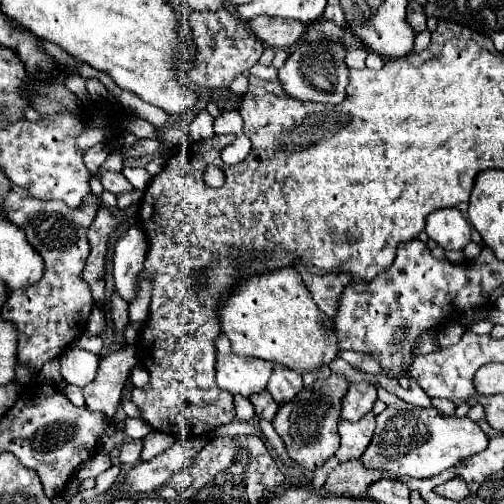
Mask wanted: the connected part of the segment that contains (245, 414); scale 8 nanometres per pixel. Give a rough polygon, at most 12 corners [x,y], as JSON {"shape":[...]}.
{"shape":[[235,394],[233,404],[239,420],[255,416],[249,398]]}

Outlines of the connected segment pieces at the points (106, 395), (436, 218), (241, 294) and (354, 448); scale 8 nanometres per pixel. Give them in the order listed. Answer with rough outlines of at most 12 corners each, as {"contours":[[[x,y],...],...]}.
{"contours":[[[135,350],[101,358],[95,380],[83,386],[85,406],[115,416]],[[457,208],[427,218],[425,232],[445,250],[463,250],[471,226]],[[293,266],[217,308],[237,356],[299,374],[339,350]],[[375,414],[339,422],[339,462],[361,458],[375,430]]]}

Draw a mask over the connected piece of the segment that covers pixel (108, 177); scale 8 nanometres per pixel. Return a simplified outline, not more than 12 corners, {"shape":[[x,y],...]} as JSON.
{"shape":[[103,170],[101,184],[113,194],[133,190],[121,172]]}

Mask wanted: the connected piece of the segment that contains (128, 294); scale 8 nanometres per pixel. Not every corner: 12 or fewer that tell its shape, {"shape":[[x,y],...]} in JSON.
{"shape":[[125,230],[115,244],[115,288],[127,304],[137,298],[147,234]]}

